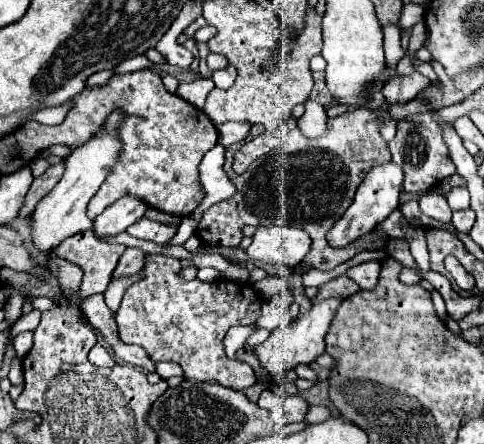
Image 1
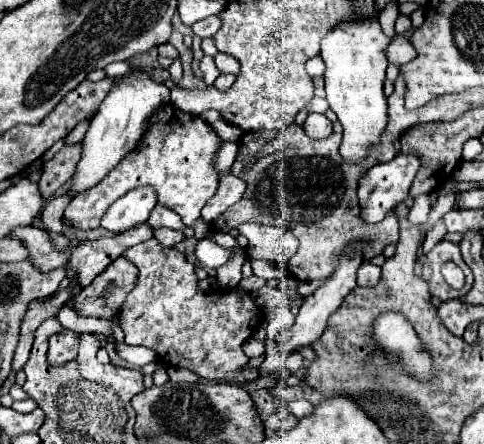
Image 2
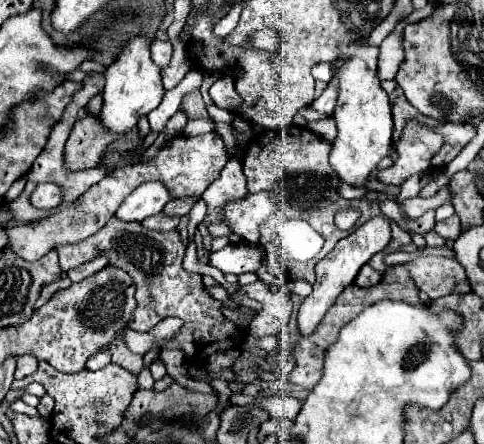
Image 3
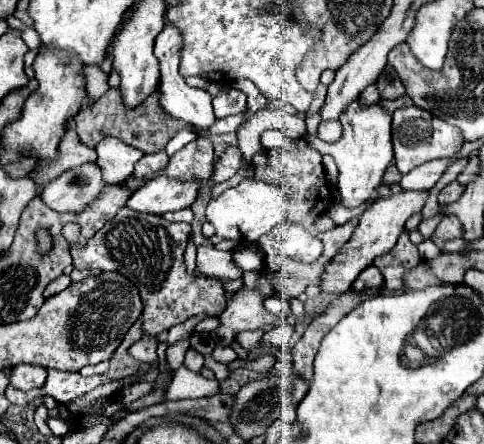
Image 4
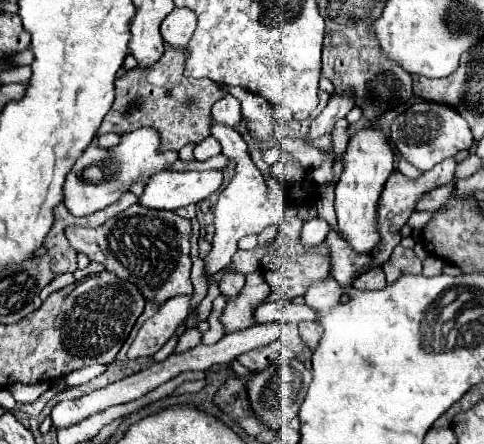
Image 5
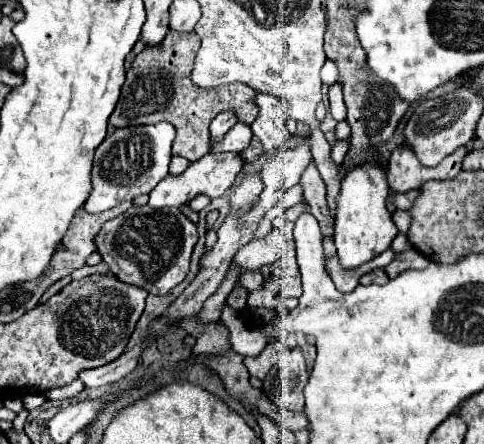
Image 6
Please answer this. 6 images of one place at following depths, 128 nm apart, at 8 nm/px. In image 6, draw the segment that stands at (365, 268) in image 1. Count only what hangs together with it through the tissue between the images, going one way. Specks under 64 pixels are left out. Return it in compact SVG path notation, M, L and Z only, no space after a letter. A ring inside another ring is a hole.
M376 268L376 270L372 270L372 272L368 272L366 276L360 278L360 284L364 284L364 286L368 286L368 284L386 284L386 282L388 282L388 276L382 268Z

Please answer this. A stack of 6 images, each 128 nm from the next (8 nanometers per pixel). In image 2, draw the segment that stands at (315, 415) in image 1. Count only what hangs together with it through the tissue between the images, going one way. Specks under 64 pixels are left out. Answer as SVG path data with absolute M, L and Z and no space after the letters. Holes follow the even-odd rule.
M294 400L294 402L288 402L288 408L294 412L294 416L300 418L306 418L314 412L314 406L308 402L308 400Z

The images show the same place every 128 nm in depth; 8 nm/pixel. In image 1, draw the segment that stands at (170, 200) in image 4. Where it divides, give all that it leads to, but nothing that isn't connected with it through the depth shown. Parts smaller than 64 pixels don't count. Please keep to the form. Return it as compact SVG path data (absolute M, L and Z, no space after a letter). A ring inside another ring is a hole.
M134 196L120 198L112 206L108 206L98 218L94 218L92 224L96 238L108 238L126 232L126 228L140 220L146 210L148 206L142 200L134 200Z

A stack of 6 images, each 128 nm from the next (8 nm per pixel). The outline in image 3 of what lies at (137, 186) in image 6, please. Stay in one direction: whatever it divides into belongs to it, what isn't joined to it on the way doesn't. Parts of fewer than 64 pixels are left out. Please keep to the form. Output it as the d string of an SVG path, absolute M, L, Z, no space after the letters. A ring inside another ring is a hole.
M200 118L200 120L190 120L182 132L186 136L190 136L190 134L196 136L196 134L206 134L206 132L214 132L214 130L216 128L214 128L214 124L208 118ZM38 184L30 194L30 204L38 210L52 210L60 204L60 188L56 184Z

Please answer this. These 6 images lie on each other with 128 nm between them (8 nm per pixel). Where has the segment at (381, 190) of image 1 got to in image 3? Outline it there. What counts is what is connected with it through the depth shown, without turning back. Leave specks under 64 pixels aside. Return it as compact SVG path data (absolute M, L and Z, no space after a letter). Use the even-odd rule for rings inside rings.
M408 122L400 142L396 144L398 158L390 168L378 170L376 178L386 186L400 186L412 174L426 172L432 156L440 150L442 136L436 128Z

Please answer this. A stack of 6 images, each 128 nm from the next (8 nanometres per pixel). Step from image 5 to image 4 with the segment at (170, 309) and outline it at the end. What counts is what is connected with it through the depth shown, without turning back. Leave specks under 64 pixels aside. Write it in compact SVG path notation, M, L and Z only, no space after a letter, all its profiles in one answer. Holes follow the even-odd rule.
M144 334L138 342L130 347L129 353L140 362L148 362L150 366L156 366L156 360L158 360L156 346L158 346L158 342L150 334Z

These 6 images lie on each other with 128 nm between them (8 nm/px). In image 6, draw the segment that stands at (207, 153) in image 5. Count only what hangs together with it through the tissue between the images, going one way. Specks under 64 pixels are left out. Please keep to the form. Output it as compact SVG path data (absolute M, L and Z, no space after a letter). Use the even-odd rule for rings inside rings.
M238 122L236 126L232 126L224 138L216 144L212 144L210 152L212 154L218 154L218 152L242 152L248 144L250 144L250 138L252 138L252 130L248 124L244 122Z

